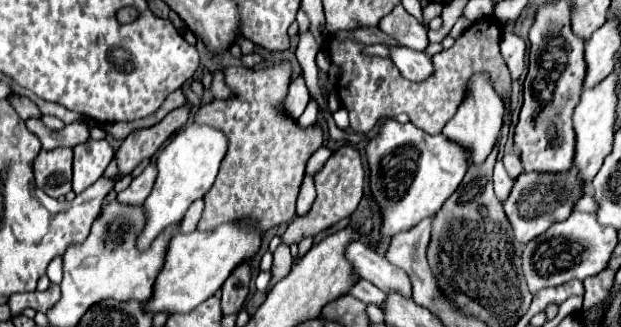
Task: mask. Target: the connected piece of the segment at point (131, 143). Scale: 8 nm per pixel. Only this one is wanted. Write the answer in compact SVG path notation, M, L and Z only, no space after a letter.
M186 105L170 111L158 125L148 127L148 129L136 129L132 131L120 145L120 149L116 151L116 163L118 163L118 171L120 175L128 175L134 171L134 167L146 159L152 157L160 145L176 131L180 129L186 119L188 119L190 109Z

